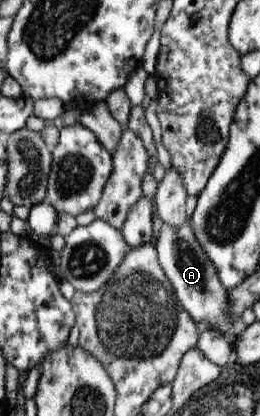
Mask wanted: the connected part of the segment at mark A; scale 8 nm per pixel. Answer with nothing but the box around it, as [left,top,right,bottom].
[154,222,243,347]

